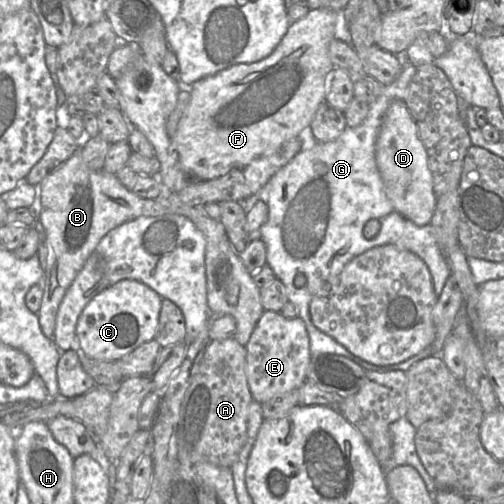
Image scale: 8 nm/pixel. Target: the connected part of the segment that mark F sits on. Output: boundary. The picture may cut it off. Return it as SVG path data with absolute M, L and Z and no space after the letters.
M330 8L312 9L305 17L290 23L286 34L268 57L254 63L233 65L192 84L190 102L178 122L175 135L171 138L178 153L179 163L191 180L212 180L227 174L232 169L245 167L256 158L272 154L288 140L298 137L301 131L311 124L319 106L326 101L327 75L335 68L329 57L329 43L335 38L339 15L339 11Z

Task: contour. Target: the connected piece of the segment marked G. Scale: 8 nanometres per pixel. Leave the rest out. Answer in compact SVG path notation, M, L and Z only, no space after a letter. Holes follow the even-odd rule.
M411 79L404 88L393 86L384 90L369 104L368 115L361 125L347 126L336 140L316 142L311 148L299 151L265 185L268 191L268 218L260 228L260 239L266 247L266 264L283 283L288 301L297 307L298 317L304 321L311 356L340 355L365 370L376 372L406 372L416 362L433 355L431 347L398 364L373 365L354 356L334 338L320 331L311 320L309 306L314 295L327 295L331 286L338 285L339 276L348 262L376 246L393 244L419 256L430 272L436 296L441 294L451 274L431 225L418 226L394 211L376 163L375 146L383 116L393 100L404 101ZM370 219L380 220L381 228L373 239L366 239L363 227ZM298 273L306 277L306 284L300 288L294 285Z

